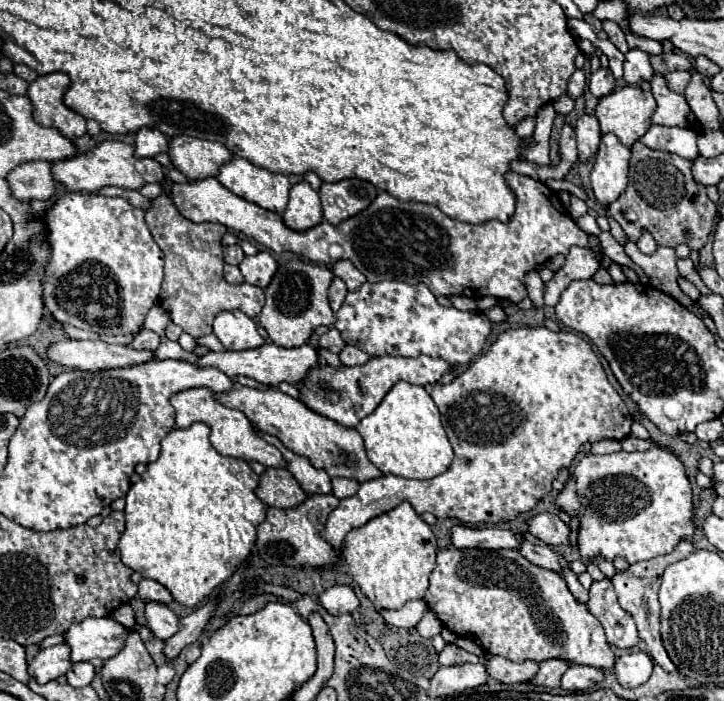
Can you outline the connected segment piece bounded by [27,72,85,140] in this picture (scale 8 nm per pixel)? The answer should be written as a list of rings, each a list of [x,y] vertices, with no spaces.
[[[53,72],[39,76],[27,88],[27,98],[33,104],[33,120],[41,126],[57,128],[69,140],[85,134],[85,118],[63,104],[63,94],[69,88],[69,76]]]

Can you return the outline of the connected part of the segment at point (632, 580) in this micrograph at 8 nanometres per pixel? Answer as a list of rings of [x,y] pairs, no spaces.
[[[683,540],[675,546],[675,550],[671,554],[665,554],[665,556],[655,556],[651,560],[645,560],[645,562],[637,562],[637,564],[631,564],[625,572],[617,572],[615,578],[613,578],[613,586],[615,586],[615,592],[619,596],[619,604],[623,610],[627,610],[635,624],[637,624],[637,630],[639,630],[639,638],[647,644],[647,652],[651,656],[651,660],[661,666],[663,670],[667,672],[677,672],[677,668],[673,666],[673,662],[669,660],[663,644],[661,644],[661,634],[659,634],[659,600],[657,600],[657,592],[659,592],[659,586],[661,586],[661,576],[663,576],[663,570],[677,562],[677,560],[683,560],[685,556],[689,556],[693,552],[693,544],[689,540]]]

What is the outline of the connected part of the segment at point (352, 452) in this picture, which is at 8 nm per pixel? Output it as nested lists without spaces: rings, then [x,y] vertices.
[[[233,382],[233,388],[227,392],[215,392],[213,398],[227,406],[241,410],[261,432],[277,436],[289,450],[309,456],[317,468],[325,468],[331,478],[349,478],[355,482],[367,482],[373,478],[379,478],[383,472],[377,470],[377,466],[367,458],[363,438],[359,436],[357,430],[349,430],[339,426],[337,422],[317,416],[309,408],[305,408],[299,400],[283,394],[279,388],[275,390],[259,390],[259,388],[249,388],[241,386],[239,382]]]

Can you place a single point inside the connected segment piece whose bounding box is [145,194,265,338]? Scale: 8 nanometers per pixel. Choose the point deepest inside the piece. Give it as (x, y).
(194, 291)

